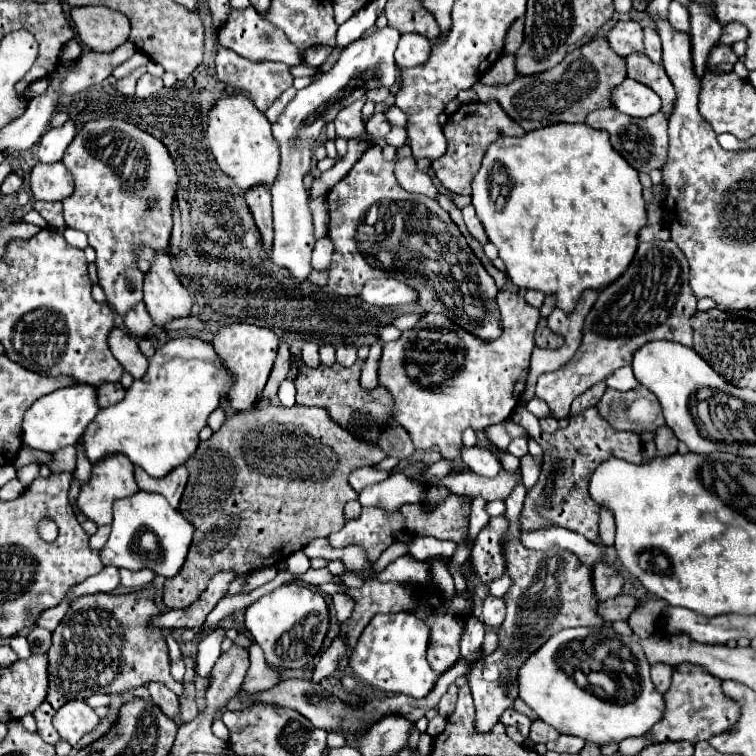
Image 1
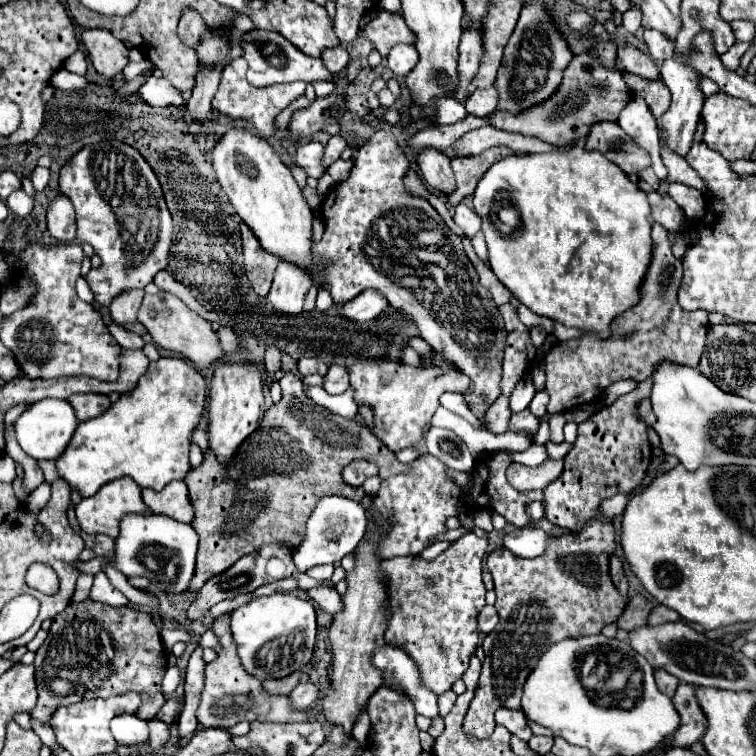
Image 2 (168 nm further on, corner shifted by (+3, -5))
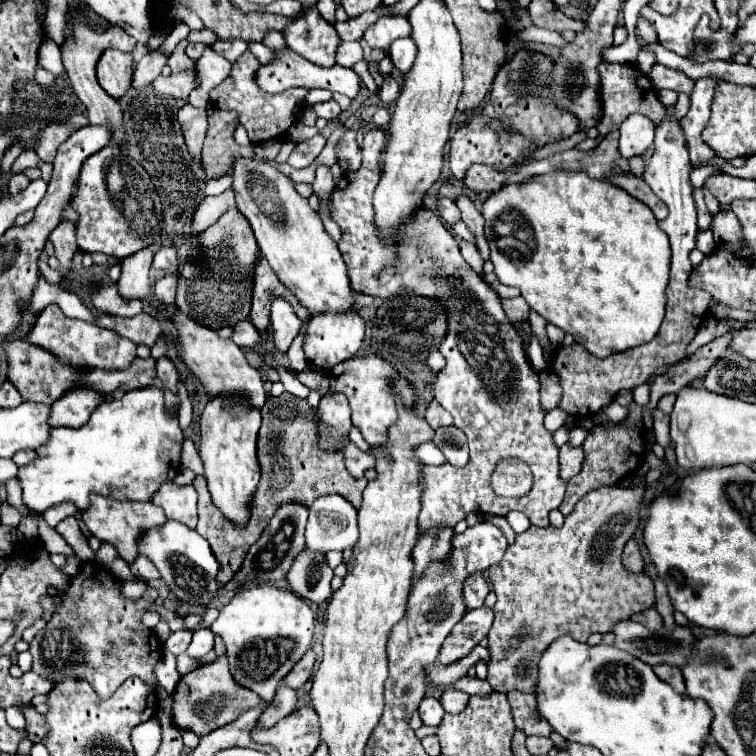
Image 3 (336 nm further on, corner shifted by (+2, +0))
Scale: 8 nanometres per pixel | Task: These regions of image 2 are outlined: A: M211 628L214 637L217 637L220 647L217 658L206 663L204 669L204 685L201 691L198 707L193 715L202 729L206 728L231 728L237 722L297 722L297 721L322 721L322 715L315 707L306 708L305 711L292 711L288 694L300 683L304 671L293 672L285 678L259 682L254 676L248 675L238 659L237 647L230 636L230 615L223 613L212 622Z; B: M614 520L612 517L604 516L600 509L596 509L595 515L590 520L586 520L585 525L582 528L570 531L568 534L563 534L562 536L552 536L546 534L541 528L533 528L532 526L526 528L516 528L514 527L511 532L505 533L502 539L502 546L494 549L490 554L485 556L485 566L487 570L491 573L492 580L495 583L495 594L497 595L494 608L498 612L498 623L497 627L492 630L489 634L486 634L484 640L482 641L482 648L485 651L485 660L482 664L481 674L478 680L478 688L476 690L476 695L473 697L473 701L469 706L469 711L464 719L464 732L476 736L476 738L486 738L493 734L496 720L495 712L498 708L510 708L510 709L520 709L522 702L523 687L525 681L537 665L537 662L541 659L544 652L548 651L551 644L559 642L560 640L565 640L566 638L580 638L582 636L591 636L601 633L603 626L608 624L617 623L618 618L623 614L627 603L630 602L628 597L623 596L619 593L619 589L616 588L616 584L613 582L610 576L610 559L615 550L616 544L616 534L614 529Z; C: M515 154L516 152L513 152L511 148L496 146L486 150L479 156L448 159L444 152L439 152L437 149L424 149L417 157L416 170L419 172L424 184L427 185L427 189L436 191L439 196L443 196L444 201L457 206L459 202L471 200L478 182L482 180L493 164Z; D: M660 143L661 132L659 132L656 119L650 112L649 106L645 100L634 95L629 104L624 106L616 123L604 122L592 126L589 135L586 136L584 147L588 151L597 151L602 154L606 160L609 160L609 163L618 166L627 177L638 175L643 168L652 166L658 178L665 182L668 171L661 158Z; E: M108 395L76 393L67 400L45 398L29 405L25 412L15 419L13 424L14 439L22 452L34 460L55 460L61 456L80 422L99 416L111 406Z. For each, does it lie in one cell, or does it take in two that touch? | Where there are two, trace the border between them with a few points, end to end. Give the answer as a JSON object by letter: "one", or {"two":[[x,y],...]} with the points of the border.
{"A":{"two":[[262,683],[261,685],[269,693],[287,696]]},"B":{"two":[[550,537],[544,550],[533,557],[520,557],[502,546]]},"C":{"two":[[450,159],[449,164],[454,176],[455,190],[443,196]]},"D":{"two":[[616,122],[628,138],[648,153],[652,165]]},"E":{"two":[[67,400],[73,411],[79,422]]}}

